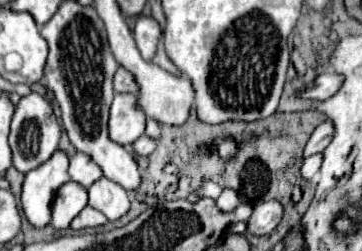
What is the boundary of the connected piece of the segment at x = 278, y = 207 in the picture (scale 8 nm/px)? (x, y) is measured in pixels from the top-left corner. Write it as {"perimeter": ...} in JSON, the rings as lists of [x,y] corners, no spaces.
{"perimeter":[[[279,201],[259,203],[247,221],[247,231],[251,235],[267,235],[279,225],[281,219],[283,219],[283,205]]]}

